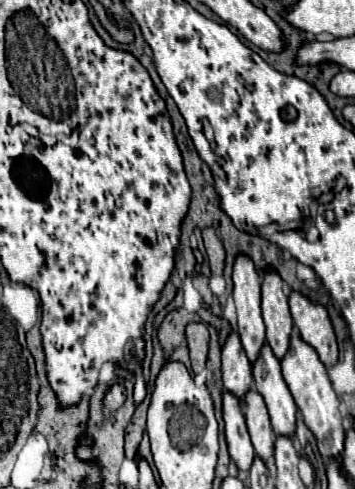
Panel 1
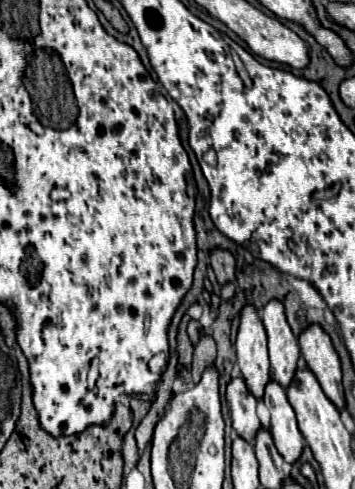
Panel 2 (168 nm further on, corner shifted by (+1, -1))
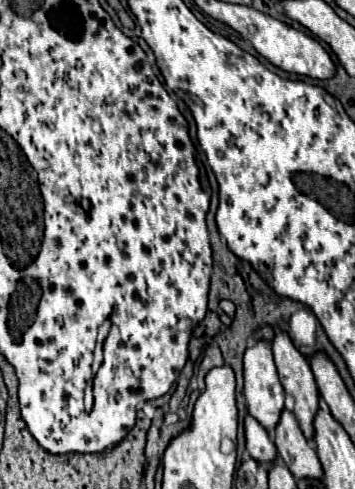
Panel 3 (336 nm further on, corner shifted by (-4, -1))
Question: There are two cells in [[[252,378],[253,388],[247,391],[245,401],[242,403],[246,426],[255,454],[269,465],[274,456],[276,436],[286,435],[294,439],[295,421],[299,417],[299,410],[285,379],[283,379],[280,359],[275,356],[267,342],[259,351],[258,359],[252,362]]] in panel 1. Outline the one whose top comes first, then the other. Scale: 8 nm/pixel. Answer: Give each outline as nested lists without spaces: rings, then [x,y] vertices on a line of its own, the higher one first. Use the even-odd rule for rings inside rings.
[[[267,342],[259,351],[258,359],[252,362],[252,378],[254,389],[262,395],[266,403],[275,436],[286,435],[294,439],[299,410],[283,379],[280,359]]]
[[[253,387],[247,391],[242,405],[255,454],[269,465],[274,456],[276,436],[270,422],[266,403],[264,403],[262,395]]]

